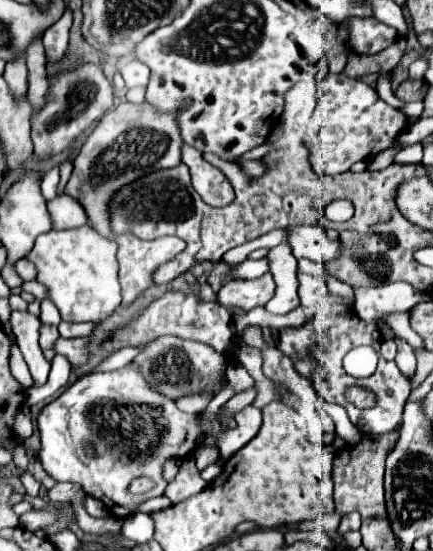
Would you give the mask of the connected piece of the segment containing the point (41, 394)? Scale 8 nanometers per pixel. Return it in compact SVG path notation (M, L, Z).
M55 354L53 362L51 362L51 372L49 372L49 380L41 386L41 388L33 388L33 390L27 390L27 398L25 398L25 404L31 406L31 404L37 404L41 400L47 400L51 398L59 388L63 388L67 384L67 378L71 374L71 364L67 362L67 358Z

